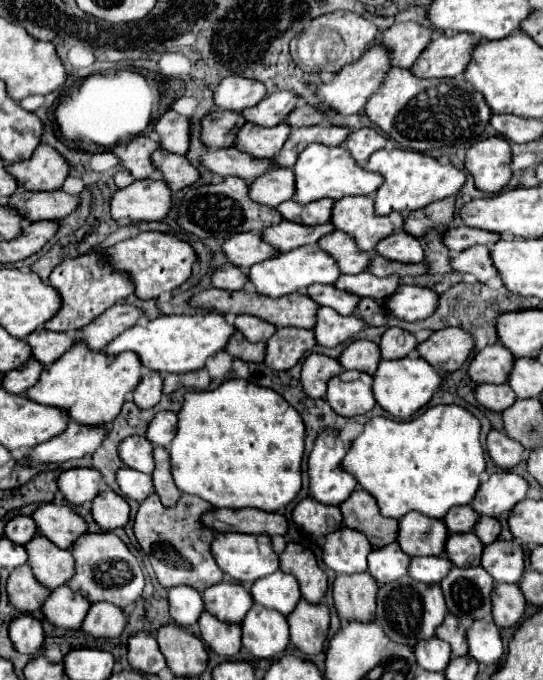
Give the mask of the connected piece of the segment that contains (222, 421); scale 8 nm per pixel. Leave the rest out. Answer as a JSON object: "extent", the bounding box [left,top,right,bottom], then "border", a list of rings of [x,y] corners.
{"extent":[172,378,304,512],"border":[[[232,378],[216,390],[188,392],[178,412],[178,434],[172,440],[172,476],[184,494],[204,498],[216,508],[260,508],[276,512],[292,502],[302,488],[302,456],[304,456],[304,422],[278,392],[256,386],[254,382]]]}

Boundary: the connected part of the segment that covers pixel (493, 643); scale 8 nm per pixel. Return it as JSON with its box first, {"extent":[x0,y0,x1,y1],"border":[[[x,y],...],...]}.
{"extent":[468,620,504,664],"border":[[[476,620],[468,628],[470,656],[480,664],[496,664],[504,656],[504,644],[500,638],[500,628],[492,620]]]}

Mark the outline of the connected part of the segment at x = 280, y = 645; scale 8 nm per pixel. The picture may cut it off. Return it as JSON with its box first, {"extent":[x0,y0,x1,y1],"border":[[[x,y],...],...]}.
{"extent":[242,604,290,658],"border":[[[254,604],[242,620],[242,646],[256,658],[272,658],[290,642],[286,618],[270,608]]]}

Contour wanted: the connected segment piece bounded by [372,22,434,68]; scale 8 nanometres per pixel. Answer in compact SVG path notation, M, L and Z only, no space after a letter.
M404 22L384 30L382 36L378 36L372 44L386 46L392 66L410 68L432 40L432 34L434 32L430 28L424 28L416 22Z

